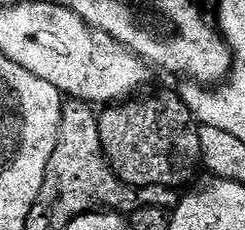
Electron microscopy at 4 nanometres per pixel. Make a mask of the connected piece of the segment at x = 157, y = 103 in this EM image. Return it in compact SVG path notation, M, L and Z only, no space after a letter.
M177 91L146 95L115 102L98 112L100 142L106 160L112 171L133 188L168 186L181 189L181 184L188 183L198 168L200 172L199 125Z

